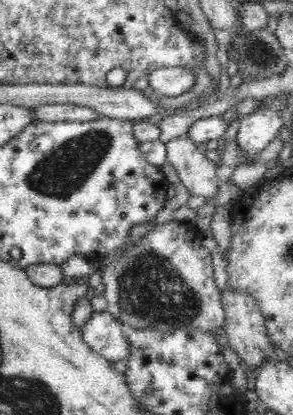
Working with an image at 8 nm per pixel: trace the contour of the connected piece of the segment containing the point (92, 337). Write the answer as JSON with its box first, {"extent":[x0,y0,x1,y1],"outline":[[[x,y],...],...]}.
{"extent":[82,311,130,362],"outline":[[[109,311],[94,312],[82,326],[82,337],[85,344],[109,362],[128,360],[130,346],[123,336],[121,324]]]}

